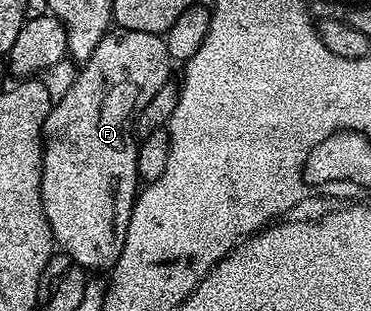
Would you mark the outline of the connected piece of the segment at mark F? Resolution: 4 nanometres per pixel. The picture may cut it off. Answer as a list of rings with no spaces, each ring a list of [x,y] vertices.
[[[123,29],[109,30],[108,34],[102,37],[102,41],[98,41],[98,49],[94,49],[94,53],[90,53],[90,57],[77,70],[76,80],[67,90],[66,95],[61,100],[53,102],[52,111],[44,122],[44,164],[42,165],[40,192],[42,193],[42,205],[46,213],[46,221],[52,230],[55,246],[63,254],[70,256],[75,266],[85,268],[92,273],[104,273],[115,267],[118,257],[122,253],[122,245],[126,241],[126,229],[130,225],[130,213],[132,207],[136,204],[138,194],[138,186],[136,187],[136,183],[138,184],[136,174],[138,143],[134,138],[136,115],[144,108],[146,101],[150,101],[150,97],[154,97],[154,93],[158,93],[158,89],[162,89],[162,85],[169,82],[171,75],[168,74],[172,71],[172,59],[168,56],[166,40],[167,38],[164,35],[155,35],[154,33],[125,31]]]

